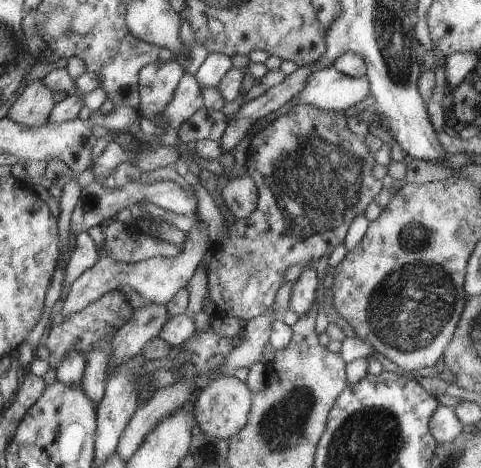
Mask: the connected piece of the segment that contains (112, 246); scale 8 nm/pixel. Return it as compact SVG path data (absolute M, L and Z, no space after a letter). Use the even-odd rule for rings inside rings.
M110 218L102 226L104 230L104 245L98 249L98 257L113 255L121 263L135 264L156 256L169 259L181 255L183 244L175 245L160 241L154 236L137 235L137 231L129 233L130 225Z

